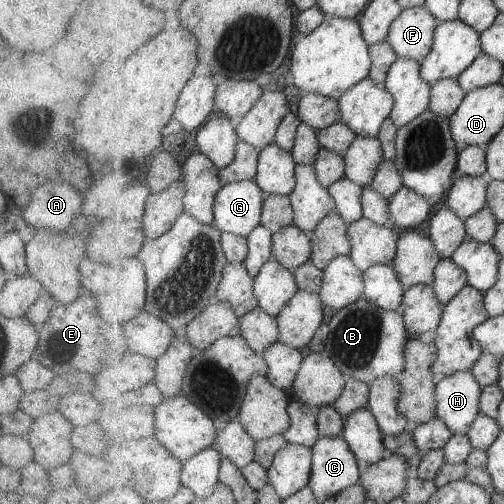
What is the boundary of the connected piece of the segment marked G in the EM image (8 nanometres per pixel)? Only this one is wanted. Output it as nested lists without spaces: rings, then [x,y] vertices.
[[[255,180],[226,184],[215,199],[215,224],[222,233],[247,238],[261,225],[268,194]]]

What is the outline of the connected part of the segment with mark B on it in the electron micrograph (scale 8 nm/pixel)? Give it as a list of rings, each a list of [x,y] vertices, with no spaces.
[[[365,298],[347,308],[342,308],[333,316],[331,332],[324,343],[323,352],[336,361],[346,378],[353,377],[372,385],[381,376],[399,378],[407,366],[407,348],[410,337],[401,311],[387,311]]]

